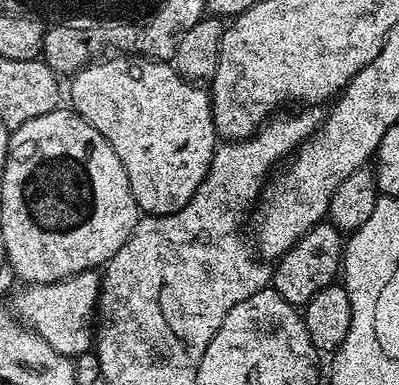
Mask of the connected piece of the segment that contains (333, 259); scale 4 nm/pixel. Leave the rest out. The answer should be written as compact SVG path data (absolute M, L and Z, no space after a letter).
M323 222L314 224L308 234L301 238L288 249L286 253L278 257L272 268L272 287L289 304L304 306L324 286L335 283L339 279L342 267L342 254L344 251L344 236L338 231L336 225Z

